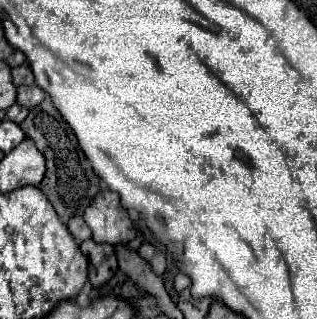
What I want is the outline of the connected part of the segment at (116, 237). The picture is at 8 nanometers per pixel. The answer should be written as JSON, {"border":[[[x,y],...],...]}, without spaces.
{"border":[[[102,190],[92,200],[92,206],[84,212],[84,220],[92,230],[92,240],[98,244],[118,246],[136,238],[128,212],[122,208],[120,198],[110,190]]]}

